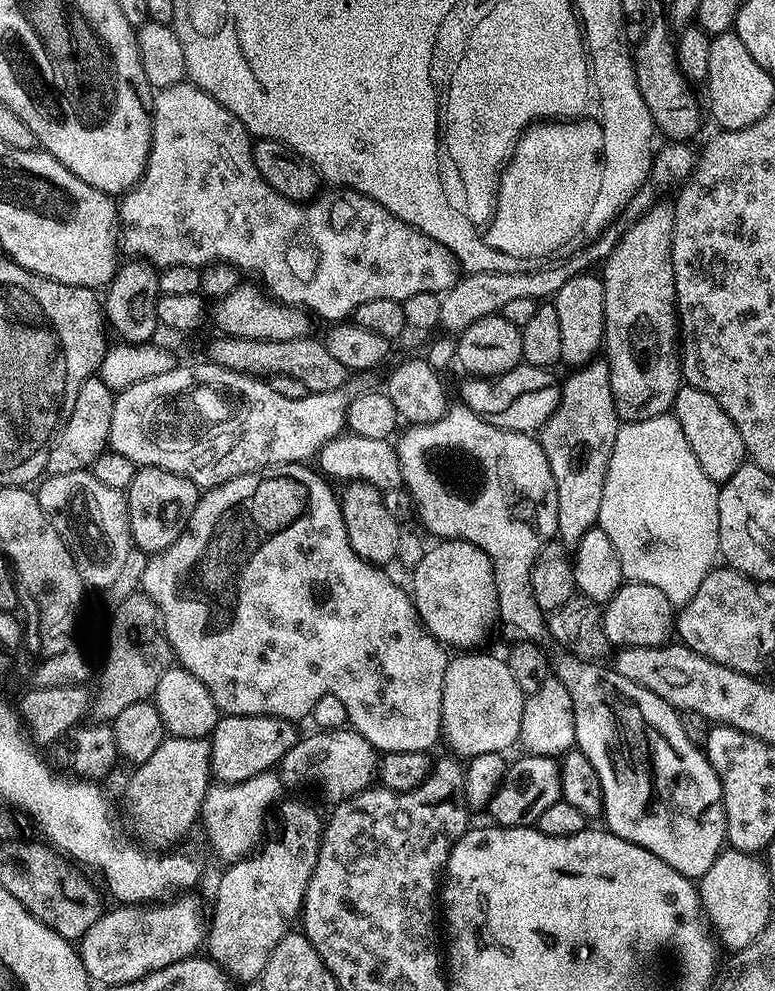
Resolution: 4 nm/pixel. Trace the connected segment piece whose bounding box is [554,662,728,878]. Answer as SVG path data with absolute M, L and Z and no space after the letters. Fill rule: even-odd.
M596 662L571 663L560 664L557 668L555 665L554 676L555 679L563 682L566 690L570 690L570 699L574 701L576 748L582 754L586 754L586 758L590 758L590 766L594 766L594 770L598 774L598 782L602 782L602 798L604 799L602 820L605 820L603 823L606 825L607 831L613 832L615 836L622 838L626 842L634 842L638 846L650 850L650 854L662 858L662 862L666 862L671 868L678 870L678 874L689 878L704 876L706 870L710 870L710 866L714 866L716 857L720 855L722 849L725 847L728 831L726 830L726 810L722 803L720 779L716 771L710 766L703 747L690 742L686 738L686 733L682 730L680 712L670 707L662 698L658 698L658 694L650 694L650 690L638 686L638 682L630 682L630 678L622 678L622 674L613 671L610 666L601 666Z

